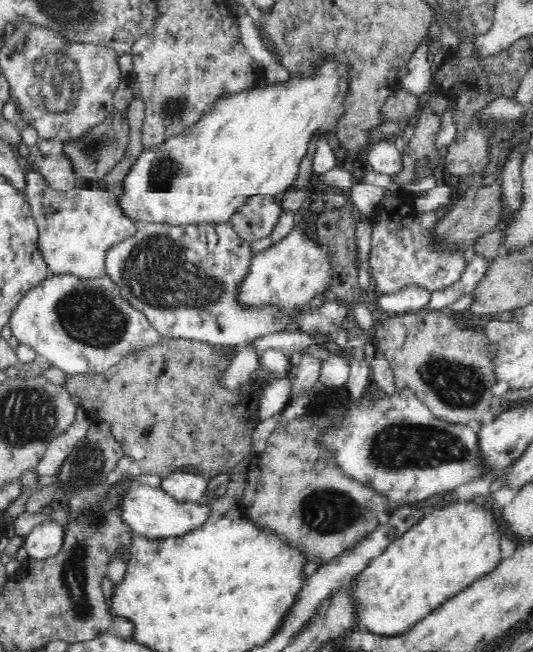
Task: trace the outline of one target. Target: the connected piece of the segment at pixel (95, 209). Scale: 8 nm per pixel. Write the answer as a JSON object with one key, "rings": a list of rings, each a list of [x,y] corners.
{"rings":[[[36,166],[29,168],[29,170],[30,172],[27,173],[27,189],[24,190],[24,195],[30,206],[33,220],[38,225],[40,251],[44,253],[44,259],[46,259],[52,275],[74,274],[79,278],[98,278],[102,274],[102,270],[105,270],[106,252],[109,248],[125,238],[134,236],[138,230],[138,225],[136,225],[138,223],[127,216],[125,208],[121,206],[120,194],[101,190],[103,180],[98,179],[95,183],[88,184],[87,189],[76,188],[76,183],[74,183],[74,189],[58,196],[54,190],[46,185]]]}

